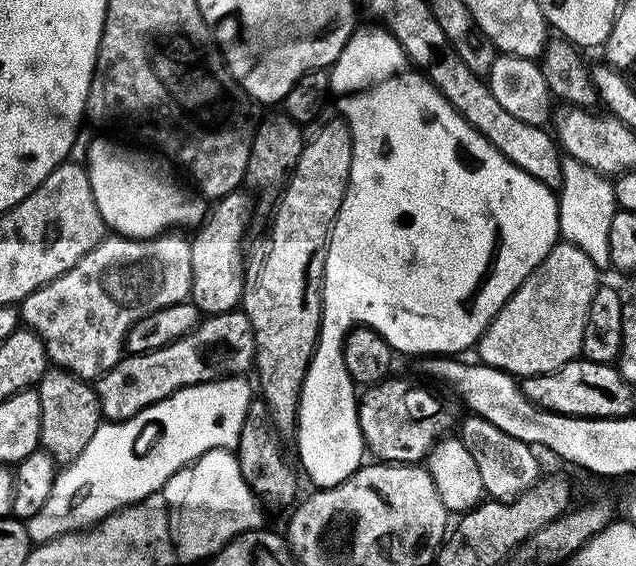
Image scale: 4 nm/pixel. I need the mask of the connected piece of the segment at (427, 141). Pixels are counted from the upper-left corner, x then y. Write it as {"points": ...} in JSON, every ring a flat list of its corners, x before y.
{"points":[[372,24,376,26,361,25,359,29,352,33,350,40,342,48,342,52,338,56,338,60,333,62,330,67,330,77,332,79,331,93,333,95,340,94,340,99,337,100,336,106,339,117,343,118,348,123,350,132,352,133,352,163,350,164,350,180,346,188,346,196,342,200,342,208,338,212,336,222,332,225,332,236,328,239,328,255,324,261,324,293,322,295,322,309,320,312,320,339,316,342,316,351,308,365,306,372,306,380,302,384,302,392,300,393,300,407,296,413,296,429,294,431,294,439,296,438,296,454,300,457,298,466,301,471,308,473,308,478,316,488,323,488,326,486,337,486,342,484,342,480,346,480,354,471,360,469,362,463,366,458,366,447,363,441,358,440,358,427,356,425,356,403,358,401,358,387,353,382,350,375,346,372,344,367,344,337,351,332,354,326,369,326,372,330,377,330,386,341,392,345,393,351,404,354,424,354,423,356,460,356,464,353,463,350,468,350,479,343,480,337,484,335,484,330,492,323,492,318,505,304,510,300,510,296,514,296,514,292,519,288,529,276,538,268,538,264,542,264,542,260,546,260,546,256,551,250,556,247,556,243,560,238,560,204,557,195,554,193,553,187,542,184,538,180,534,180,534,176,530,176,522,168,518,168,510,160,506,160,506,156,502,156,502,152,498,152,498,148,494,148,494,144,490,144,490,140,486,136,482,136,475,130,474,127,468,123,460,113,457,112,452,105,446,100,446,96,442,96,442,92,436,85,431,82,427,76,421,71,415,69,411,62,408,61,406,52,402,48,402,44,398,44,395,36,388,33,383,25]]}

